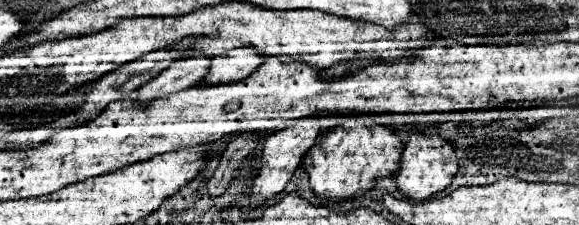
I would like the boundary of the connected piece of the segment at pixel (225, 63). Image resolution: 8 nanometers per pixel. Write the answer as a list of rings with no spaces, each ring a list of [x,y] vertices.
[[[239,48],[233,51],[228,57],[214,57],[210,73],[202,83],[206,85],[226,85],[236,83],[248,77],[263,62],[263,55],[260,55],[249,48]]]

